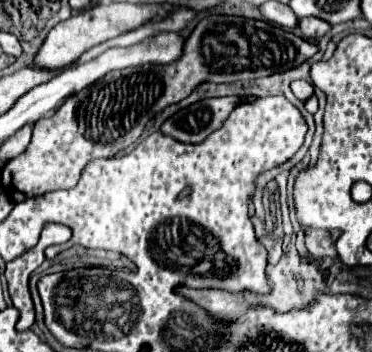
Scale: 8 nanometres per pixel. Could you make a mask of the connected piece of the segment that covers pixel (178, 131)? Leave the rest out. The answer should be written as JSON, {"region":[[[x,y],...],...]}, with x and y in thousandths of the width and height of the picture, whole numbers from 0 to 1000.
{"region":[[[637,273],[535,284],[444,341],[433,375],[481,403],[540,403],[573,369],[599,358],[610,330],[642,290],[648,278]]]}

